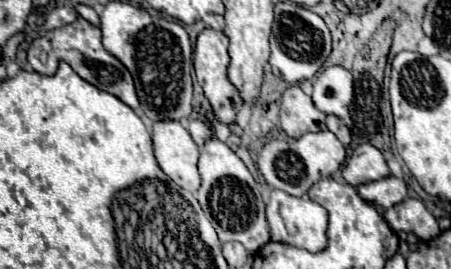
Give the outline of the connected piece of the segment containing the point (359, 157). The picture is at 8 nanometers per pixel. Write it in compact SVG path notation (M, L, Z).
M370 143L358 145L342 169L342 177L354 187L362 183L378 181L388 175L390 169L384 161L384 155Z

